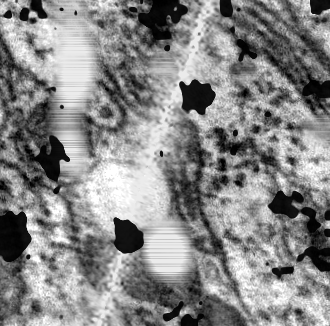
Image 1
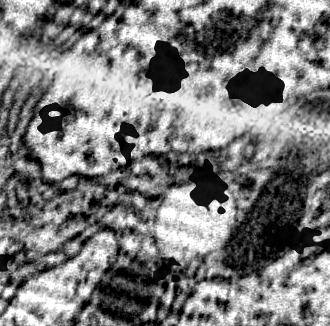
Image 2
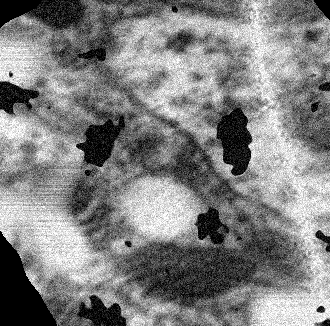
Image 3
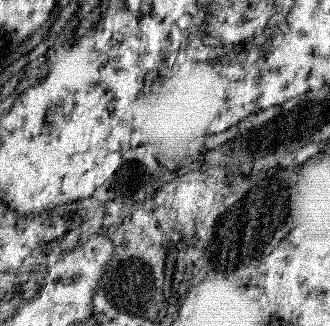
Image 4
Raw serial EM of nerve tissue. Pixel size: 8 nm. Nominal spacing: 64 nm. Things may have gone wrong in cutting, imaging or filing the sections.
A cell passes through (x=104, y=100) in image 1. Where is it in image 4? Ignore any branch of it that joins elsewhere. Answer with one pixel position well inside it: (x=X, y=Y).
(x=59, y=297)

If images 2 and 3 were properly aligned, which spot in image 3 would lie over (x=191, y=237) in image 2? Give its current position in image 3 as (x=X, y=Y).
(x=143, y=214)

